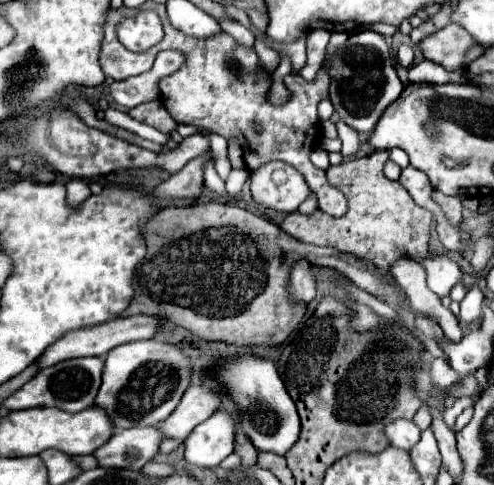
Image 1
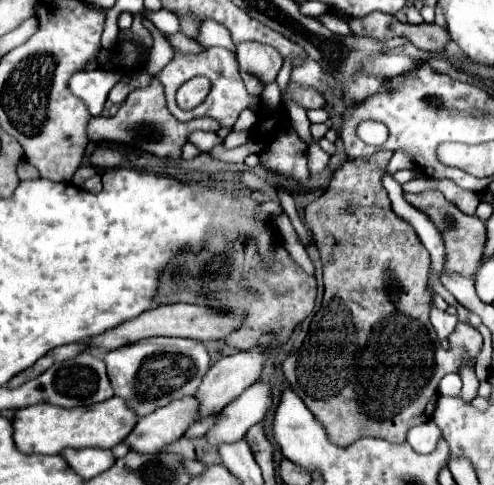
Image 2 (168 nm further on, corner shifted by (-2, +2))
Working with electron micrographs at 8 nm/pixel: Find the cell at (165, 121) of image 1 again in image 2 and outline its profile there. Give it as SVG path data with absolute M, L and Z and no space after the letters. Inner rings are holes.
M156 78L144 90L134 90L126 102L120 106L116 116L96 116L88 122L88 138L94 142L112 140L118 144L132 144L142 152L150 152L162 158L180 158L180 146L186 142L186 136L194 130L212 130L216 132L220 126L212 118L196 118L190 122L178 122L172 114L168 114L164 102L164 88Z

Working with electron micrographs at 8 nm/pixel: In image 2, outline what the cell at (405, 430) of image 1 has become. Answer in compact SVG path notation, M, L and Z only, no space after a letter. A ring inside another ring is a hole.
M428 420L428 422L424 422L424 424L420 424L420 426L414 426L414 428L408 430L406 442L408 442L416 452L428 454L428 452L432 452L432 450L436 448L436 442L440 440L440 436L442 436L440 428L438 428L432 420Z

